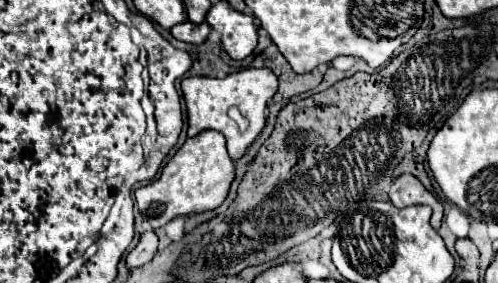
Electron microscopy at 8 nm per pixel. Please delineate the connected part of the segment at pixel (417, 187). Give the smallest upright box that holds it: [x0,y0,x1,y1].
[389,173,443,229]

